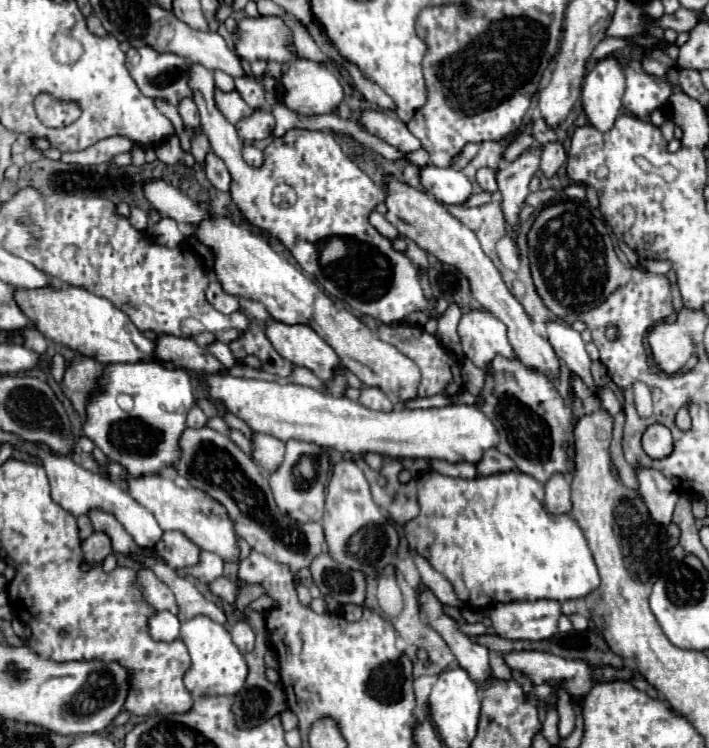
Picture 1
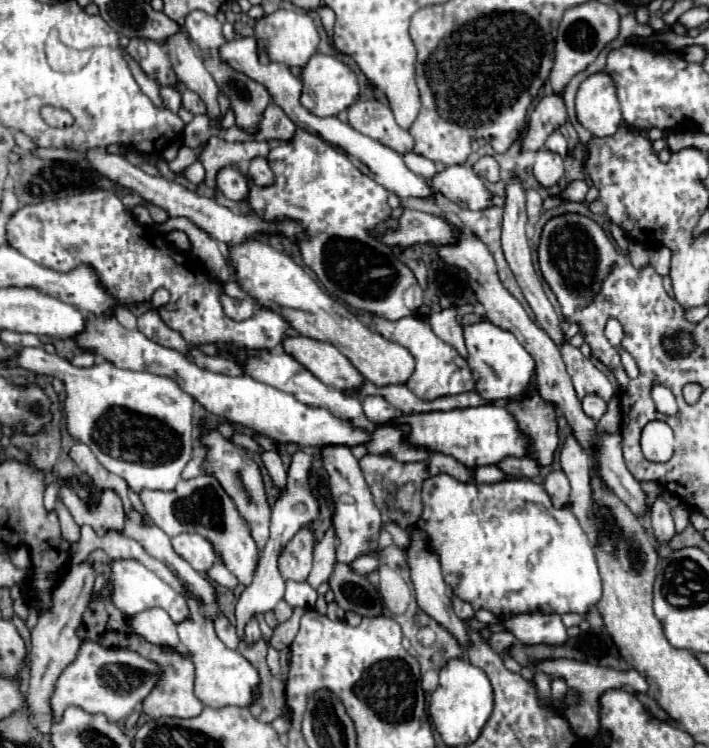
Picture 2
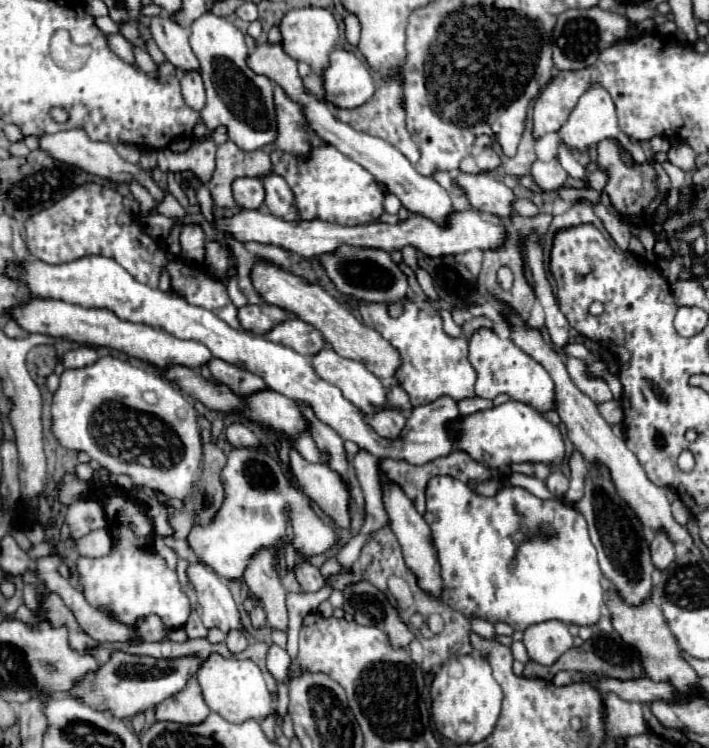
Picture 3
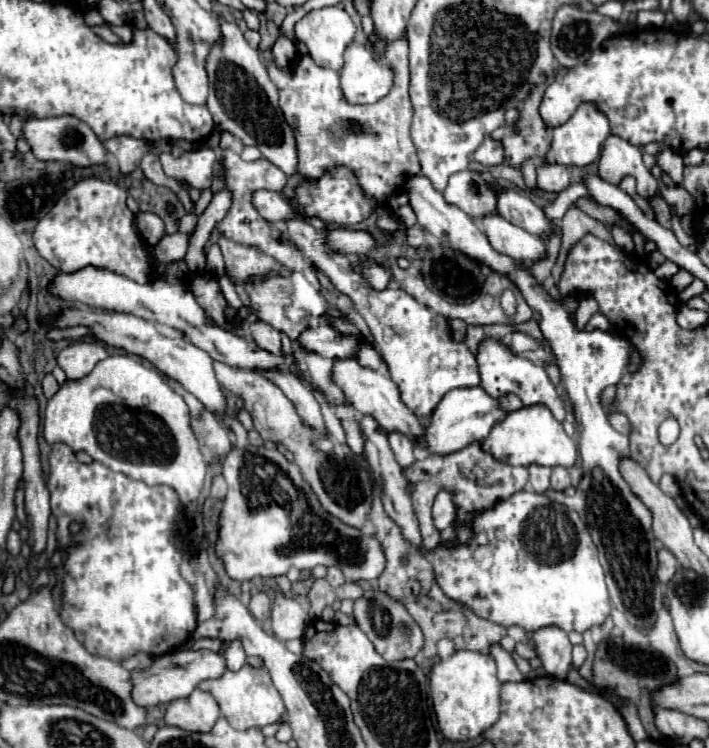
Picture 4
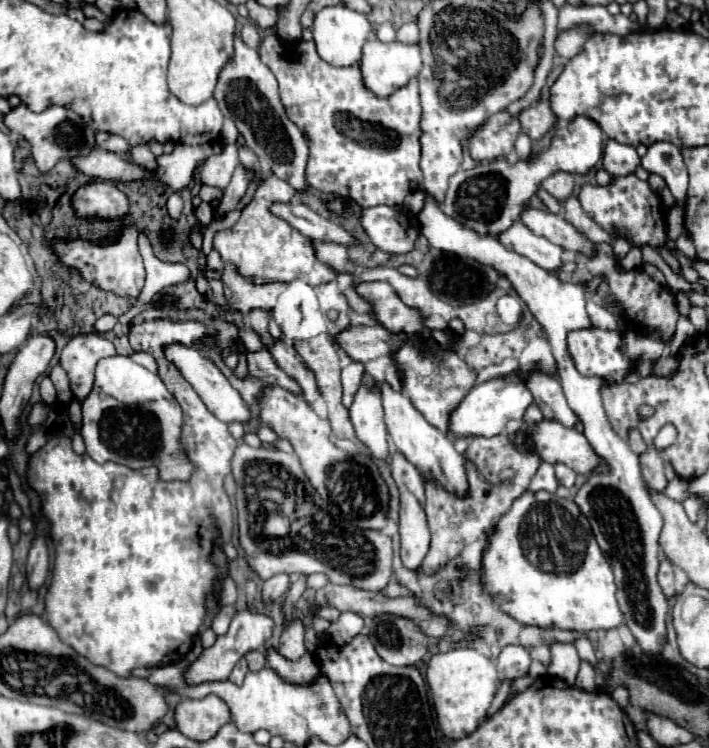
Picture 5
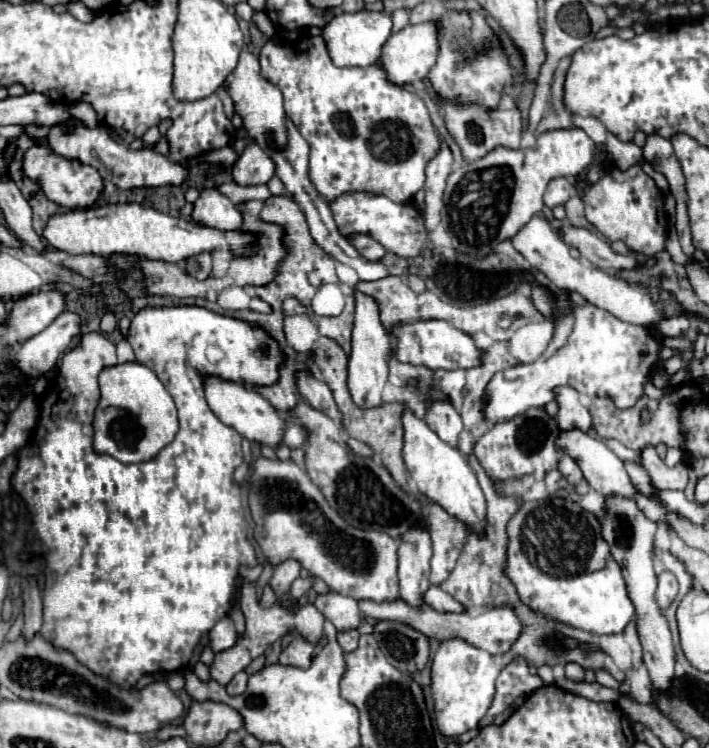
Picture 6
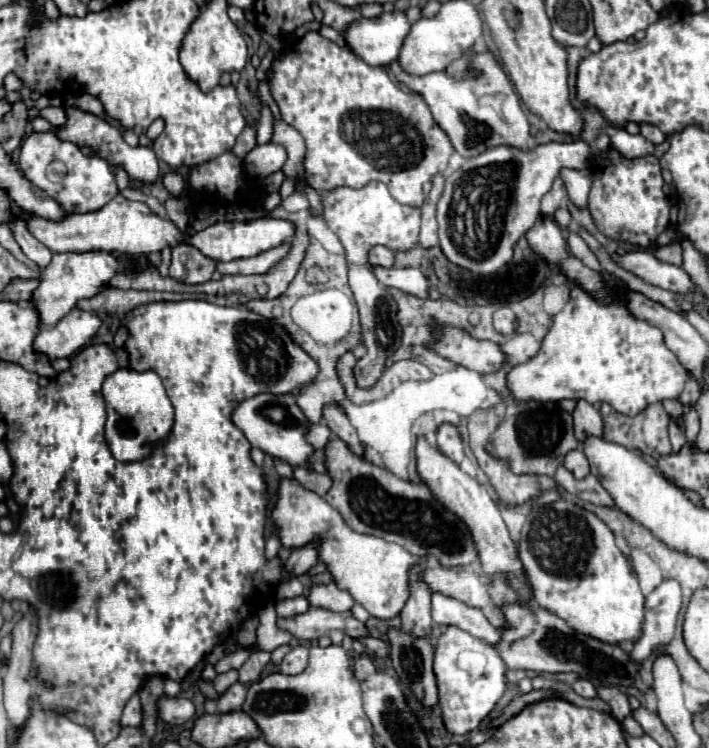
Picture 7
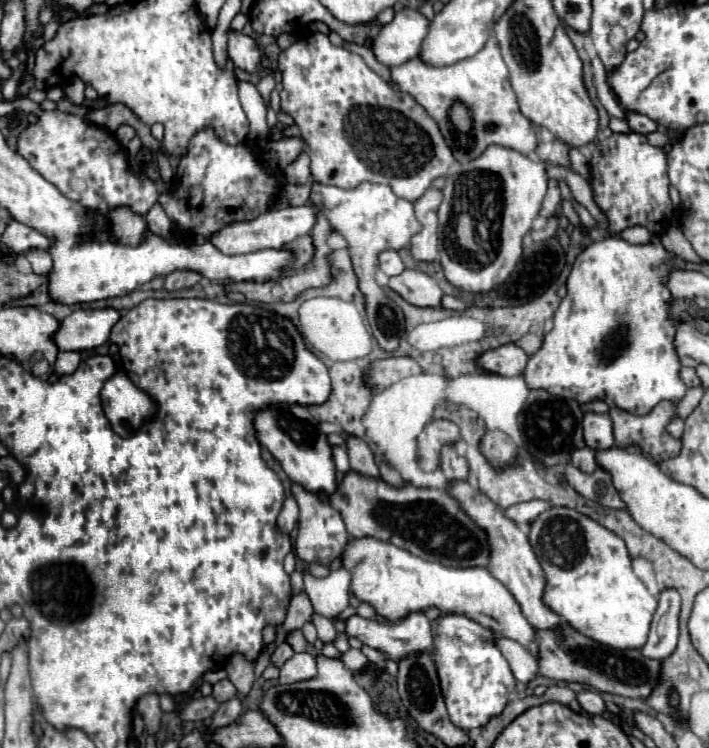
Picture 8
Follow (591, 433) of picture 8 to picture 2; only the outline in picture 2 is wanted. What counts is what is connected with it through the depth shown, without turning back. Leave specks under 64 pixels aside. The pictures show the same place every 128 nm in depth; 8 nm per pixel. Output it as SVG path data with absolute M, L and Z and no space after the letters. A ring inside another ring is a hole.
M488 320L468 324L462 330L466 340L466 350L468 350L468 364L476 382L476 392L488 400L524 396L528 384L534 378L534 362L530 354L520 346L520 342L512 336L512 332Z

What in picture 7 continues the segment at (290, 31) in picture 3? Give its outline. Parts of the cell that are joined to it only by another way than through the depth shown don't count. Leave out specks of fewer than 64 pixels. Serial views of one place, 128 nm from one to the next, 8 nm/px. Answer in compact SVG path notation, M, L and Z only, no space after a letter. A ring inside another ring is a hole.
M382 12L376 18L360 18L350 22L342 32L350 50L368 66L388 66L398 58L400 46L410 30L404 12Z

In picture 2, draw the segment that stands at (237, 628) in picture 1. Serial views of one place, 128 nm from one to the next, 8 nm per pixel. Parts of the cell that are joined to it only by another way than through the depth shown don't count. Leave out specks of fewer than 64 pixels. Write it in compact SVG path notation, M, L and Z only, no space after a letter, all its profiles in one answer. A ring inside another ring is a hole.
M252 618L252 620L244 626L244 638L242 638L242 642L254 644L254 642L258 642L260 638L262 638L262 632L260 632L260 628L258 628L258 622Z

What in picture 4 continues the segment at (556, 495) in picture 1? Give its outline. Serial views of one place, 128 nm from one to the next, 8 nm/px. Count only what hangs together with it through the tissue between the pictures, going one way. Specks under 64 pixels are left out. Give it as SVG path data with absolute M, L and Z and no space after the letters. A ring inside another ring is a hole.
M556 466L552 468L552 478L550 478L550 488L552 490L566 490L570 486L570 476L564 468Z

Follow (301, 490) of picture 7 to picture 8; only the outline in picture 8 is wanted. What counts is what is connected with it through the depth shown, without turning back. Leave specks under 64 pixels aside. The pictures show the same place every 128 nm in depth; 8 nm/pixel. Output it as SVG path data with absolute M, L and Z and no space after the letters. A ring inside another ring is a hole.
M348 538L348 548L344 548L344 556L340 556L340 560L342 566L352 574L352 594L360 602L370 604L378 616L390 622L396 622L414 610L426 610L430 606L436 606L442 612L456 612L468 616L470 620L476 620L478 624L492 628L492 632L520 642L526 650L530 650L532 656L538 654L536 630L520 612L520 606L510 594L510 590L502 582L498 582L486 568L444 568L438 562L428 562L418 556L412 556L408 550L396 548L394 544L380 544L380 540L356 540L356 538Z

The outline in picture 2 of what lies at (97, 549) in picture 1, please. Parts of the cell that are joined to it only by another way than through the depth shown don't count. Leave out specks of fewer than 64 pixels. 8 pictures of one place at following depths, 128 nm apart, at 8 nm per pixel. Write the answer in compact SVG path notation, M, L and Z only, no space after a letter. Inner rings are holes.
M88 560L70 566L58 588L54 590L54 602L52 608L42 612L38 618L38 624L32 630L32 642L30 642L30 656L32 656L32 670L30 670L30 686L28 686L28 710L30 718L34 720L36 728L40 732L50 732L52 726L52 714L50 714L50 696L54 692L54 684L62 670L76 658L80 650L80 640L76 636L76 630L82 622L82 614L90 602L92 588L94 588L96 572Z

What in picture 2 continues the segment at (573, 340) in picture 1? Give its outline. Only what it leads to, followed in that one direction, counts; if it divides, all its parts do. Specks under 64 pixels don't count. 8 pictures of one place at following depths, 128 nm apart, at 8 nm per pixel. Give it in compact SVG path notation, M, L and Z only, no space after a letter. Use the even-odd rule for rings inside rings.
M512 176L512 180L506 184L506 196L504 196L504 220L502 220L502 250L504 250L504 256L506 256L506 262L508 266L512 268L520 288L522 288L522 294L526 298L526 302L530 304L530 308L534 310L536 314L536 320L540 322L540 326L544 328L544 332L554 340L556 346L564 344L566 334L562 330L562 324L560 324L560 318L558 314L554 312L552 304L548 302L544 290L542 290L542 284L534 272L534 264L532 264L532 254L530 254L530 246L528 246L528 238L526 238L526 232L524 232L524 226L526 226L526 190L520 182L518 176Z

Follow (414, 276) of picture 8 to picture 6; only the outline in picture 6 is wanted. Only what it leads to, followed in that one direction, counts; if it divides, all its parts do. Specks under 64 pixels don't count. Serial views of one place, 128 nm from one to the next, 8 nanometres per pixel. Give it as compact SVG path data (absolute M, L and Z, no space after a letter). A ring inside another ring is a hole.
M244 50L240 54L238 66L224 80L224 88L230 94L230 98L234 100L234 110L242 118L248 136L254 138L254 142L260 144L260 148L264 148L264 152L268 152L268 156L272 156L272 162L276 164L276 176L282 180L286 190L296 200L296 204L300 204L300 210L306 216L306 222L310 226L310 234L316 240L316 244L326 254L330 254L332 258L352 266L360 280L378 280L378 278L388 276L388 270L382 262L364 260L364 256L360 256L356 252L356 248L336 230L336 224L334 224L328 202L316 192L314 184L308 178L308 152L310 152L308 142L302 138L302 134L292 124L292 120L288 120L288 116L284 112L284 106L282 106L280 88L260 74L258 56Z

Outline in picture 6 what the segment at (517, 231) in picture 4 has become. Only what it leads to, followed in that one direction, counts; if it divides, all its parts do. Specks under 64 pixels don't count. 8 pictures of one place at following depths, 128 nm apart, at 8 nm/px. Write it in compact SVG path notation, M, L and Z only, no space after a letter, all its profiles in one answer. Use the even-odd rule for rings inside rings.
M532 218L524 228L520 228L520 232L516 236L512 236L510 242L530 262L530 266L534 266L540 272L544 272L558 288L566 288L570 292L578 292L590 304L596 304L596 308L602 308L602 310L610 312L618 320L624 320L628 324L636 324L636 326L654 324L656 330L662 336L682 336L688 330L688 326L690 326L686 316L666 318L650 296L646 296L644 292L638 292L640 286L632 286L632 284L624 282L622 278L610 276L610 274L606 274L600 268L594 268L594 266L590 266L590 264L586 264L582 260L572 258L570 256L570 248L560 240L556 230L544 218Z

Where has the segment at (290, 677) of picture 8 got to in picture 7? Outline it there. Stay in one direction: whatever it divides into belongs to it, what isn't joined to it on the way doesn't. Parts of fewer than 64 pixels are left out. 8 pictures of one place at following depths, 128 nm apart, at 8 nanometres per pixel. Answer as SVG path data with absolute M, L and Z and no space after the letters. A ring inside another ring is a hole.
M294 646L284 656L284 660L280 664L280 672L282 674L300 674L306 670L306 666L308 666L308 648L296 648Z

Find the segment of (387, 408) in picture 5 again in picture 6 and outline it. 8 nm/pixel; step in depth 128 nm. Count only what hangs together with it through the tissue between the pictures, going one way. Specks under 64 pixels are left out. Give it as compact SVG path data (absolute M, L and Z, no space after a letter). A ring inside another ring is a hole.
M412 410L402 412L402 428L404 428L404 444L402 444L402 458L410 472L410 480L418 486L422 494L426 494L432 502L440 504L448 514L460 518L470 526L472 532L484 532L486 528L486 500L478 486L478 480L468 466L466 458L440 440L436 432L428 428L424 420L420 420Z

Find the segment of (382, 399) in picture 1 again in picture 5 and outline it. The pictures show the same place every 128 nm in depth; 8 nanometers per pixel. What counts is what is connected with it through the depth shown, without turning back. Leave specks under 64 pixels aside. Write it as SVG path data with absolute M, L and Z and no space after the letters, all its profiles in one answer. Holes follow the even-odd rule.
M396 452L392 456L392 478L400 490L400 536L402 536L402 562L406 568L416 570L420 568L428 546L430 546L430 532L428 532L428 524L426 524L426 516L424 516L424 478L420 476L420 472L416 472L414 464L408 464L408 460L404 460L404 454Z

